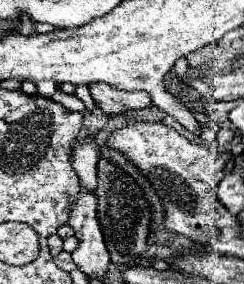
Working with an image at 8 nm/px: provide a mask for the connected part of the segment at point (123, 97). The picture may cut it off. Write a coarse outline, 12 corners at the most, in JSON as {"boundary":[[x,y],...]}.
{"boundary":[[105,83],[89,89],[95,103],[109,115],[147,105],[147,91],[117,91]]}

